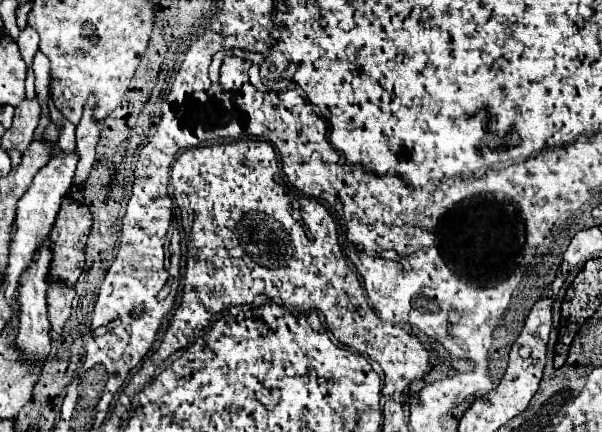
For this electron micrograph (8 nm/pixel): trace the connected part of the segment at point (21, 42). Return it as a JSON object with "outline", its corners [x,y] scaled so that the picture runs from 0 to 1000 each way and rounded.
{"outline":[[[48,58],[35,72],[35,81],[32,81],[32,90],[28,90],[28,104],[32,104],[32,118],[35,118],[35,127],[38,127],[38,141],[45,146],[45,150],[51,150],[55,146],[55,127],[58,127],[58,118],[65,113],[65,81],[61,81],[61,72],[58,67],[48,67]]]}

